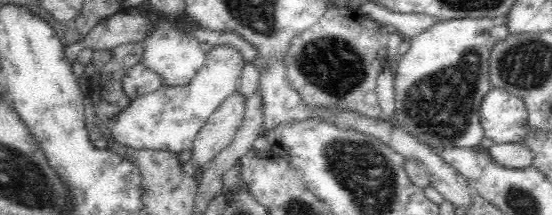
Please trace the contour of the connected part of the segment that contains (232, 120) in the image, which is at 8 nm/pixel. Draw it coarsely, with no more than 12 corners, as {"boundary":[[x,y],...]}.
{"boundary":[[239,86],[206,118],[191,148],[198,170],[243,121]]}

